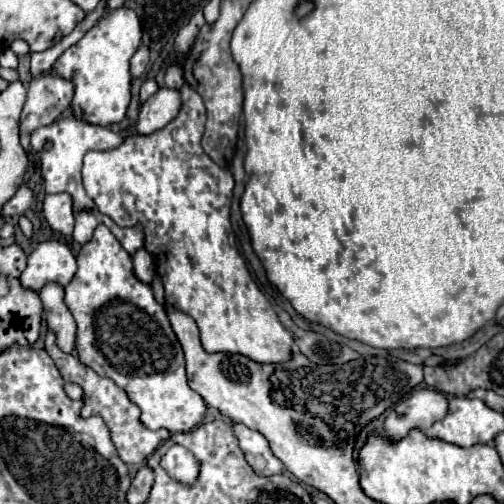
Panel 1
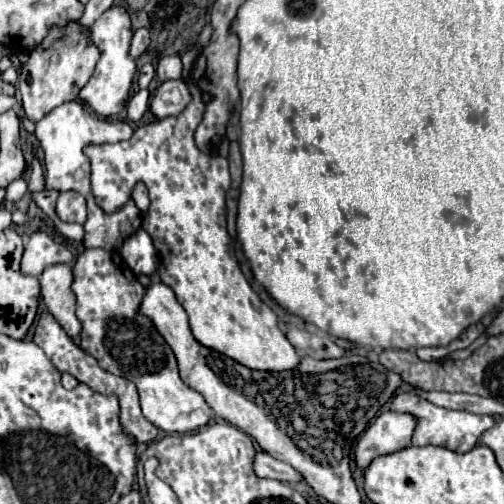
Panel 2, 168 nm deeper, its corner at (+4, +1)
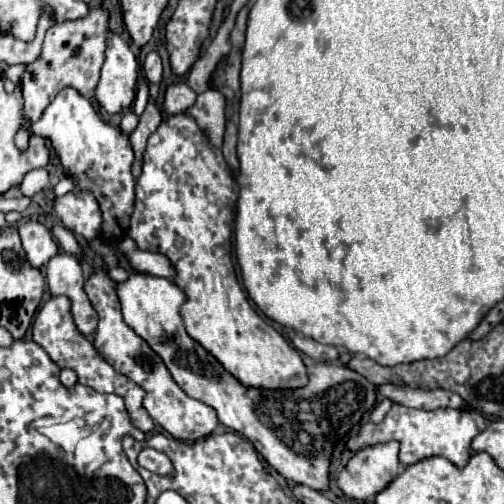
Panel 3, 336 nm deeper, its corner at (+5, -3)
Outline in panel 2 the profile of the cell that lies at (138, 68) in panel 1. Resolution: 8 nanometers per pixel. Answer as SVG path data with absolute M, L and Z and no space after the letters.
M138 28L134 32L134 38L132 38L132 46L130 46L130 56L132 58L138 58L142 52L146 52L150 44L150 32L146 28Z

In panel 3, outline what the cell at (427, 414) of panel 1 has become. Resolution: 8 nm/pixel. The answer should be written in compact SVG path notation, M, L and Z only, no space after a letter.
M389 440L355 452L341 470L337 484L345 496L365 500L383 490L401 472L403 466L399 462L399 442Z

